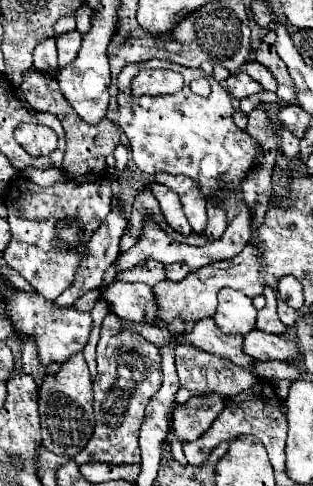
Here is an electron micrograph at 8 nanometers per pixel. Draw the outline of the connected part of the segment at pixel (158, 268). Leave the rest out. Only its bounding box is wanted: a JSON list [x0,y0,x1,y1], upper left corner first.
[114,260,166,287]

